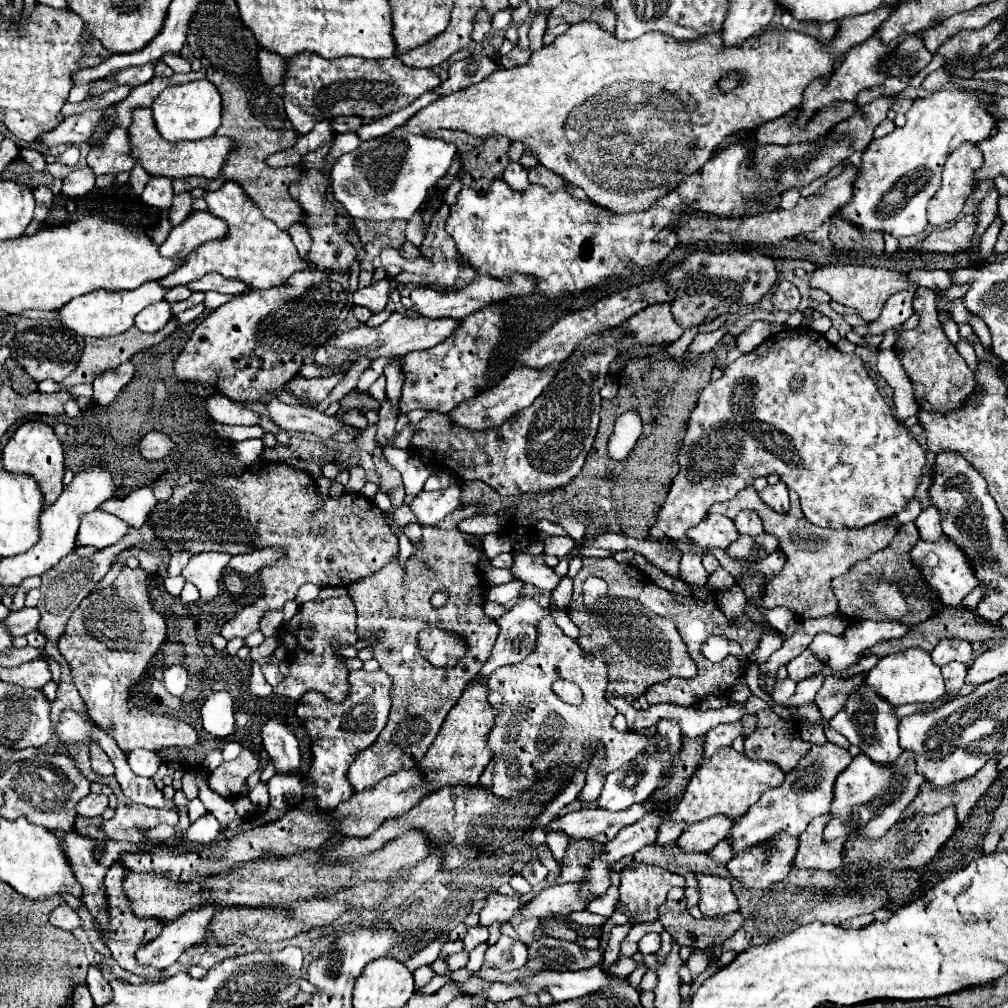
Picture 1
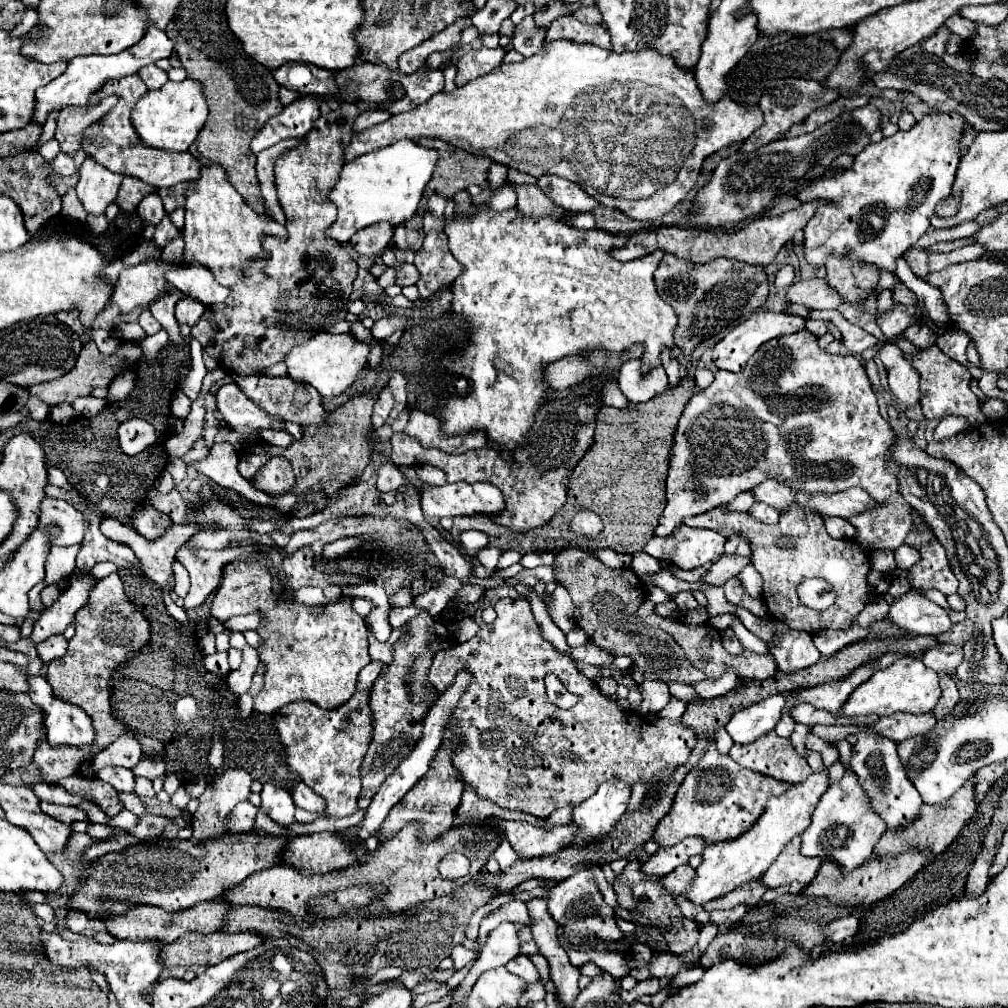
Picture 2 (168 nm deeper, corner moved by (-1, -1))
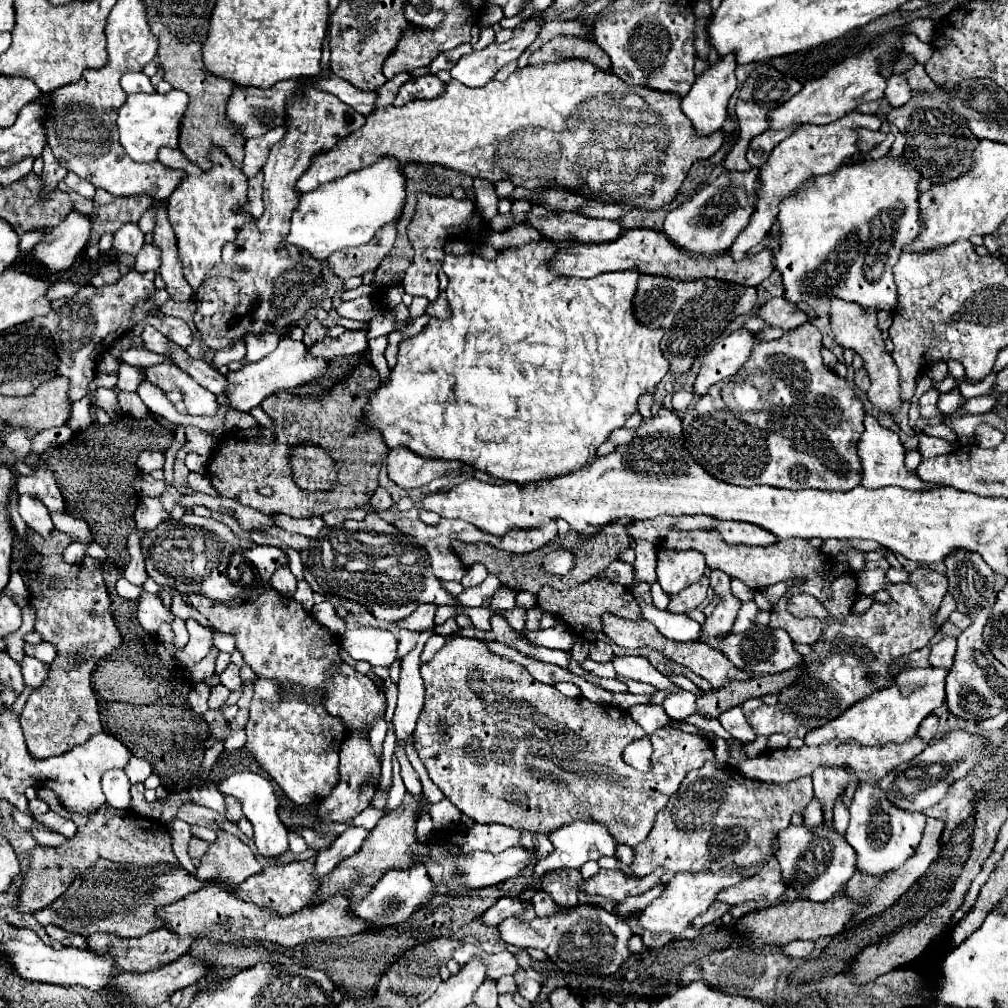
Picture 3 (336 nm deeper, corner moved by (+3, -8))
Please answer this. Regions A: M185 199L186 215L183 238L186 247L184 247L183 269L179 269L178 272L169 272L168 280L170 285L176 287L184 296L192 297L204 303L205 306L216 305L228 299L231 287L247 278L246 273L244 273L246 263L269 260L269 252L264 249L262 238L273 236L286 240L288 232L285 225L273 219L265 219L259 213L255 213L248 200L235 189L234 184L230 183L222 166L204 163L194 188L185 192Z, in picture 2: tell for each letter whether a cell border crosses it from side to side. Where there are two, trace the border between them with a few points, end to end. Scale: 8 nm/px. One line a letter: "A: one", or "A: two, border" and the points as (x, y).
A: two, border (184, 262), (197, 261), (206, 266), (221, 284), (230, 288)

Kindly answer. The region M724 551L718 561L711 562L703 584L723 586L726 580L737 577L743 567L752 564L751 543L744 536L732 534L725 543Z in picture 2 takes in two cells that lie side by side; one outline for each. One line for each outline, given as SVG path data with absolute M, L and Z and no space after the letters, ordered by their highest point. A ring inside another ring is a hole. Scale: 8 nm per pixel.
M732 534L725 543L724 551L729 554L735 553L741 557L751 556L750 540L739 534Z
M722 553L718 561L711 562L709 572L702 583L723 586L726 580L737 577L743 567L748 564L752 564L751 556L741 557L735 553Z

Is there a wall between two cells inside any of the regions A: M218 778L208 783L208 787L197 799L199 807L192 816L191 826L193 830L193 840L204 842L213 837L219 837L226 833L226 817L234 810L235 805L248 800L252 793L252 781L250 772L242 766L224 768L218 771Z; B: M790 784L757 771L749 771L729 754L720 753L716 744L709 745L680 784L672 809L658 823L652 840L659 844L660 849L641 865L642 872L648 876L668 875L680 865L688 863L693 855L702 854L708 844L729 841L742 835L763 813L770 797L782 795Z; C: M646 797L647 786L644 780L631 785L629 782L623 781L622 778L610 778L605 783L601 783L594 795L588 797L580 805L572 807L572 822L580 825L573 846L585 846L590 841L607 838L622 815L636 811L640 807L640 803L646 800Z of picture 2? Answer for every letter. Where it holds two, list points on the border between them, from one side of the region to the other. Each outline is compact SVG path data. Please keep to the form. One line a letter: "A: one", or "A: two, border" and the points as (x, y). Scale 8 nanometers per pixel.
A: one
B: two, border (708, 843), (701, 836), (691, 835), (660, 848)
C: two, border (631, 785), (630, 797), (625, 807), (626, 812)

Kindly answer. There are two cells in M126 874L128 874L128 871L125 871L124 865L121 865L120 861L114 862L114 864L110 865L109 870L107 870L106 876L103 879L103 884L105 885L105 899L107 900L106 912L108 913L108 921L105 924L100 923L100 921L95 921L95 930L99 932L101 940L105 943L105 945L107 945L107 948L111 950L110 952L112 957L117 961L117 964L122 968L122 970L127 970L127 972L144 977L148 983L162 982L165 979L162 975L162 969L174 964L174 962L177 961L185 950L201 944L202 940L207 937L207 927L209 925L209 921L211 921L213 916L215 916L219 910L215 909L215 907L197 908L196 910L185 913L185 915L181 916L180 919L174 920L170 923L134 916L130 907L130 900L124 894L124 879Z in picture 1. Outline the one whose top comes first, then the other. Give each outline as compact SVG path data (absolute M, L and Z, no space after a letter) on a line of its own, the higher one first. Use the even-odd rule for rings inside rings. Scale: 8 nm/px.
M120 861L114 862L114 864L110 865L109 870L107 870L106 876L103 879L103 884L105 885L108 921L105 924L100 923L100 921L95 921L95 930L99 932L101 940L107 945L107 948L111 950L112 957L117 961L117 964L122 970L127 970L127 972L144 977L148 983L162 982L165 979L162 975L162 970L137 964L135 952L137 952L139 947L148 944L150 940L156 938L156 936L160 934L162 928L166 925L166 922L154 919L144 919L133 915L130 907L130 900L124 894L124 879L126 874L128 874L128 871L125 871L124 865L121 865Z
M201 907L166 923L156 938L137 949L137 964L157 970L171 966L185 950L196 947L207 937L209 921L218 911L215 907Z

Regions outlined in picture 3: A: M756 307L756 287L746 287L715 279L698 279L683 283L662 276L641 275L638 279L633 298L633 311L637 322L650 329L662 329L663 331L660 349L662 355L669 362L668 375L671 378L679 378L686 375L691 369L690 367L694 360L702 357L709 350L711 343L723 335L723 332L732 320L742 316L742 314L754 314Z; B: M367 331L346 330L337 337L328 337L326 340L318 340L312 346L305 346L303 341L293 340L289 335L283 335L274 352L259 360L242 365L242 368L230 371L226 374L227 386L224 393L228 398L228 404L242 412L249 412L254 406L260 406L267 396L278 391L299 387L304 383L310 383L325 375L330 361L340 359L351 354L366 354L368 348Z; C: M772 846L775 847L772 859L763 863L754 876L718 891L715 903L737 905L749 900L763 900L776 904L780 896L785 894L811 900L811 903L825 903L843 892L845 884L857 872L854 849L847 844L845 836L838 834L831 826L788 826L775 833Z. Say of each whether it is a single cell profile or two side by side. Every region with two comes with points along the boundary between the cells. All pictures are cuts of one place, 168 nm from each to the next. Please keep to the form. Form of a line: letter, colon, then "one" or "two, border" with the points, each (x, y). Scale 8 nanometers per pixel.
A: one
B: two, border (307, 347), (307, 352), (313, 357), (321, 357), (329, 361)
C: two, border (774, 856), (781, 880), (793, 891), (793, 894)

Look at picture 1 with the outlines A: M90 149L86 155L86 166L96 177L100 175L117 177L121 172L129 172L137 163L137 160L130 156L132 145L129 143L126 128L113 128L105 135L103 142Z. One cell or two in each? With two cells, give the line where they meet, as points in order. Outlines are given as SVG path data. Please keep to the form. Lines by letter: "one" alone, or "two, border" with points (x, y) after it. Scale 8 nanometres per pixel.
A: one

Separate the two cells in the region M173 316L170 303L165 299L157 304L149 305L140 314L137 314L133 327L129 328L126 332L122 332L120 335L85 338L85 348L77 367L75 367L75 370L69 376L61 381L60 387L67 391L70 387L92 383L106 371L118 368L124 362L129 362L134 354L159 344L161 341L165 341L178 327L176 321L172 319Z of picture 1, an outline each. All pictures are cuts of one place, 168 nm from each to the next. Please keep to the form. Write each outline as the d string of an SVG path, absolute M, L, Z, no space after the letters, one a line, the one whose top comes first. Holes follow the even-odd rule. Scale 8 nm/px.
M166 299L157 304L149 305L137 314L134 326L143 333L153 333L161 330L172 319L173 313Z
M171 319L167 322L167 325L165 325L164 328L153 333L143 333L133 325L132 328L129 328L126 332L122 332L120 335L85 338L85 348L83 349L83 354L77 367L75 367L75 370L73 370L69 376L61 381L60 387L67 391L70 387L94 382L98 376L101 376L106 371L118 368L121 364L124 364L124 362L129 362L134 354L159 344L161 341L165 341L165 339L167 339L177 327L178 324L176 324L176 321Z

